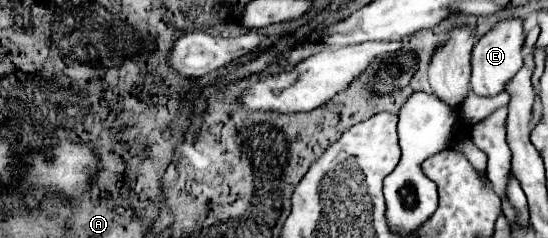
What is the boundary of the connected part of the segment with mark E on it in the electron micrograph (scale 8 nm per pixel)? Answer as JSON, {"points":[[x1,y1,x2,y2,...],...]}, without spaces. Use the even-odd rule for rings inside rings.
{"points":[[505,18,479,38,471,52,471,90,479,96,495,96,503,92,503,84,523,68,525,30,521,18]]}

